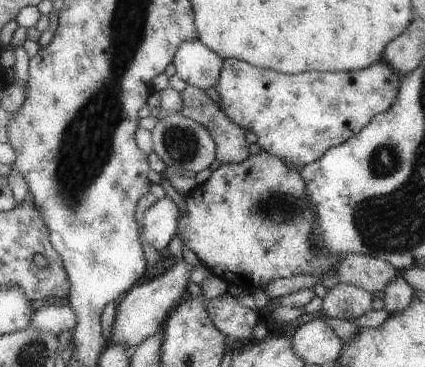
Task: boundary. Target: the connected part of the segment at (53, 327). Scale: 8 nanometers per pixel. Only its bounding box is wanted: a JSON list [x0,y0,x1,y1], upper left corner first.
[28,304,76,335]

